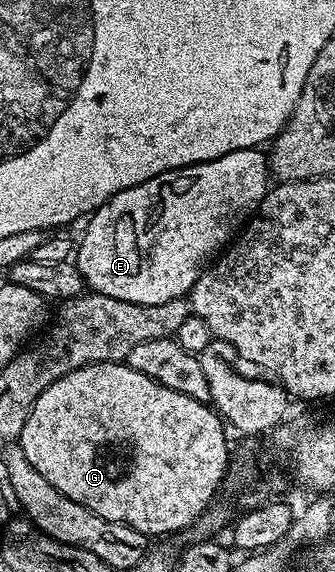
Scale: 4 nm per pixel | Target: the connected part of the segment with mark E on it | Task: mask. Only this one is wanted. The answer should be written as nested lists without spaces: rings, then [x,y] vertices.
[[[261,148],[251,150],[232,150],[215,160],[206,162],[192,162],[190,166],[180,166],[177,170],[168,170],[143,184],[135,184],[131,188],[112,194],[102,206],[88,215],[84,223],[85,235],[76,243],[75,264],[79,268],[85,285],[94,294],[111,296],[115,300],[127,300],[131,304],[150,306],[151,304],[167,304],[167,300],[175,300],[188,295],[193,285],[199,280],[199,276],[207,267],[226,249],[227,244],[232,243],[238,237],[239,231],[253,217],[258,206],[265,200],[267,191],[271,186],[271,171],[266,151]]]

